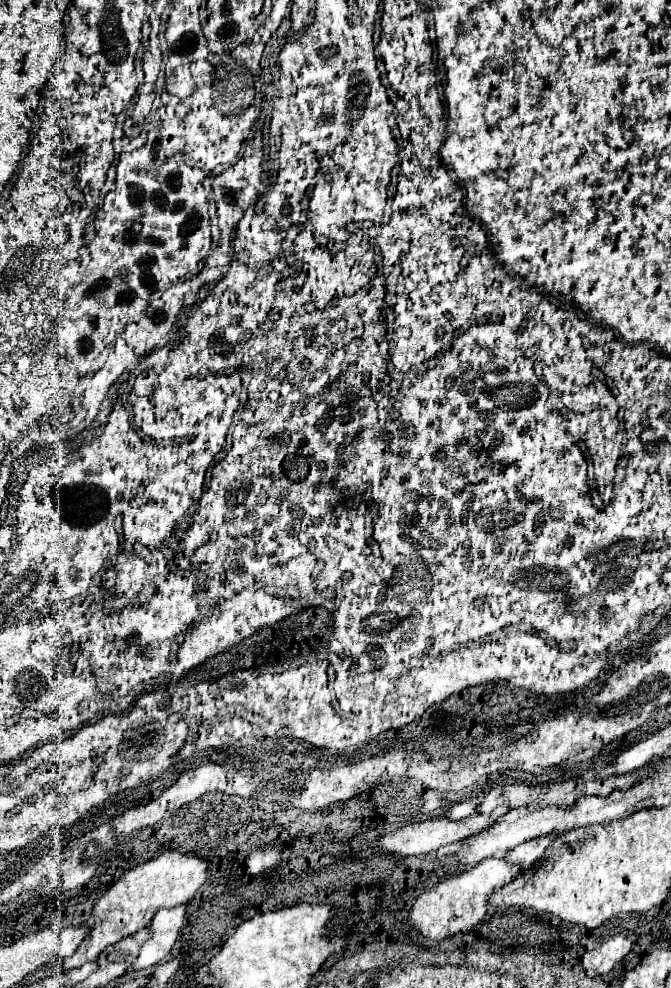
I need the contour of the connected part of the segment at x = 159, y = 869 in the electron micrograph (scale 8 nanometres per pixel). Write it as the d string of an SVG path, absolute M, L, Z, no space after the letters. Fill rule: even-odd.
M166 852L160 854L154 860L142 862L136 868L128 870L92 908L92 924L80 942L78 950L74 952L74 964L82 966L84 962L94 962L98 954L110 946L120 942L126 936L132 936L134 932L148 926L148 920L160 910L160 908L174 908L180 904L186 904L192 900L196 890L206 882L208 864L206 860L182 854L182 852Z

